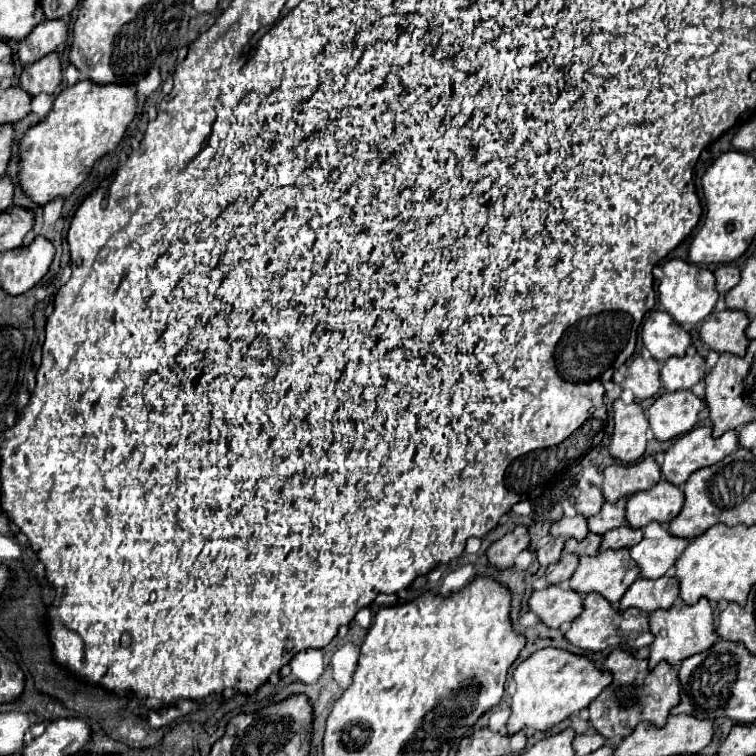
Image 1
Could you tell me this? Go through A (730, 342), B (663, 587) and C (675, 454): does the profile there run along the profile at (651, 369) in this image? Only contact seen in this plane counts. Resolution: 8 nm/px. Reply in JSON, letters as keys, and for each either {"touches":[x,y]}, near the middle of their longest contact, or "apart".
{"A":"apart","B":"apart","C":"apart"}

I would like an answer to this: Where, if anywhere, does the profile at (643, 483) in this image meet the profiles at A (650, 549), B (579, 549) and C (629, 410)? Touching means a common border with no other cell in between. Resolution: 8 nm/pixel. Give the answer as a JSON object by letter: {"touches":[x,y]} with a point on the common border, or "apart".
{"A":"apart","B":"apart","C":{"touches":[630,463]}}

